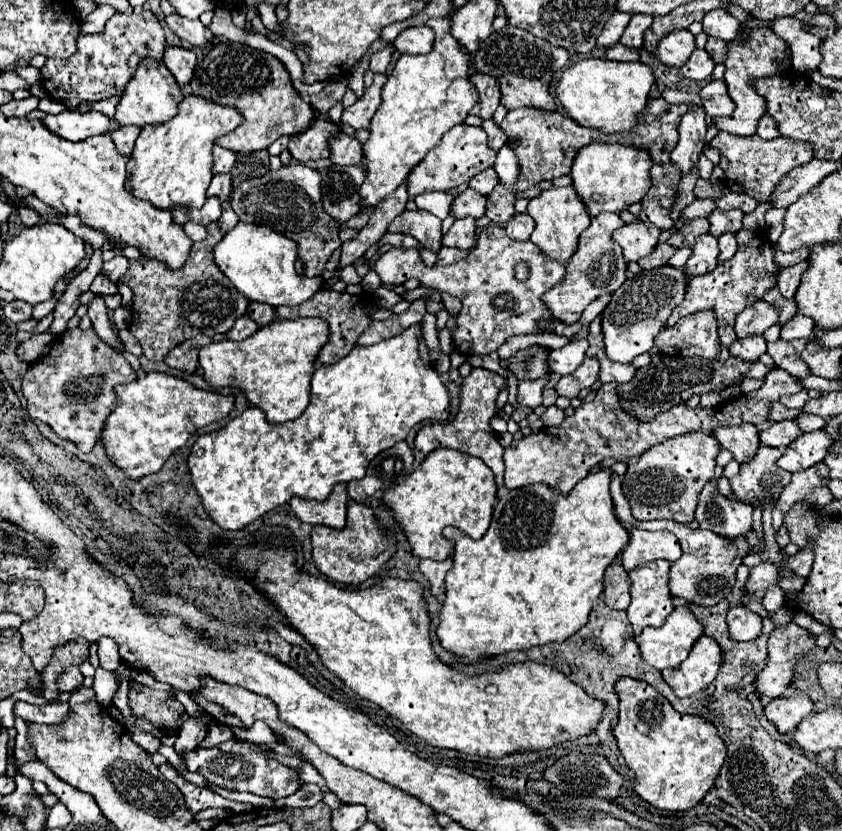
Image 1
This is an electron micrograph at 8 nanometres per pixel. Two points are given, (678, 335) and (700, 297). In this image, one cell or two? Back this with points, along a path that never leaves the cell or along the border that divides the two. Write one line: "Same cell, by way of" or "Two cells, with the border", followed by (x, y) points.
Two cells, with the border (674, 325), (681, 318), (692, 315), (692, 313), (712, 310), (715, 313), (719, 326), (718, 333), (721, 345)

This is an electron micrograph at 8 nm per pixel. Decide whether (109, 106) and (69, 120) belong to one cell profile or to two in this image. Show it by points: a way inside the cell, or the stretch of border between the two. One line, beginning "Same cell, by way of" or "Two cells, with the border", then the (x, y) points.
Two cells, with the border (74, 110), (80, 111), (81, 113), (86, 113), (86, 111), (99, 111), (99, 113), (103, 113), (103, 115), (109, 117), (109, 119), (111, 120)

